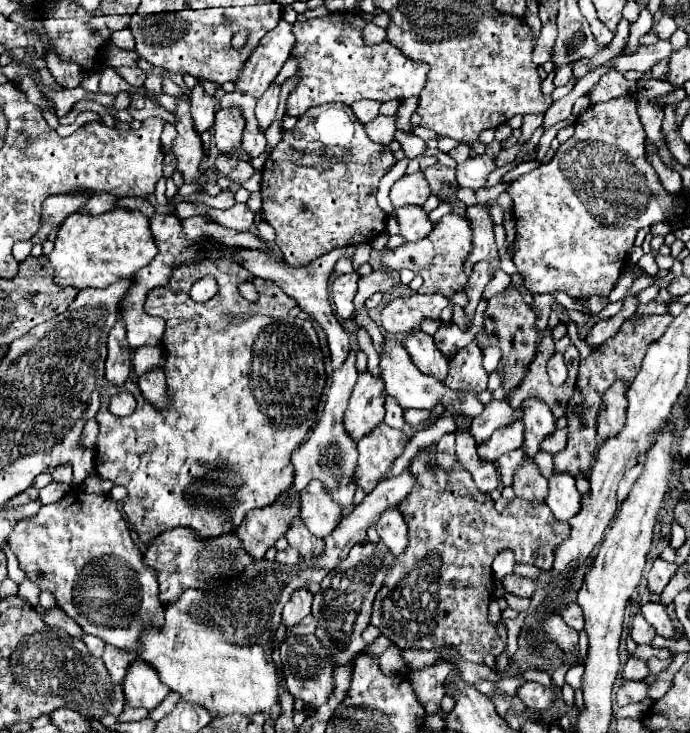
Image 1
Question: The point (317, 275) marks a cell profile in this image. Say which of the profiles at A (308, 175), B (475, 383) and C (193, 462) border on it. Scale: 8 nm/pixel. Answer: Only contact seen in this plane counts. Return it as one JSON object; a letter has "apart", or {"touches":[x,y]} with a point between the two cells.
{"A":{"touches":[318,256]},"B":"apart","C":{"touches":[264,278]}}

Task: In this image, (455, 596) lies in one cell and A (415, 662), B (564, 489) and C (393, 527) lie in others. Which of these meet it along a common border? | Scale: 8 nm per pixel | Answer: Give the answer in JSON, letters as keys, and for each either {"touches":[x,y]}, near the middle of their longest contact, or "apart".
{"A":{"touches":[424,648]},"B":{"touches":[554,514]},"C":{"touches":[407,529]}}

